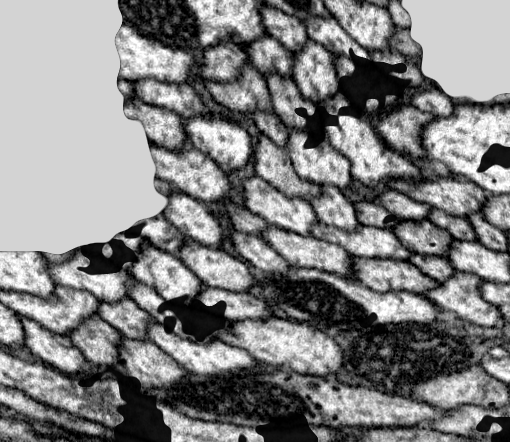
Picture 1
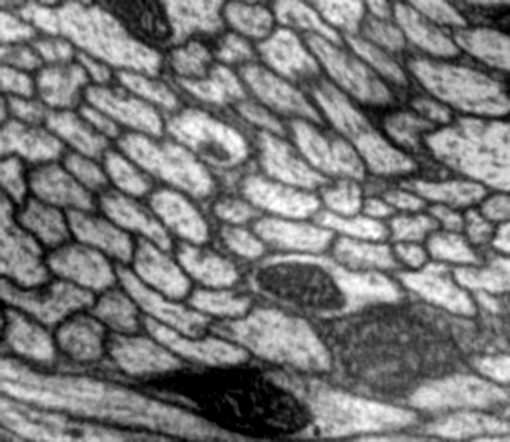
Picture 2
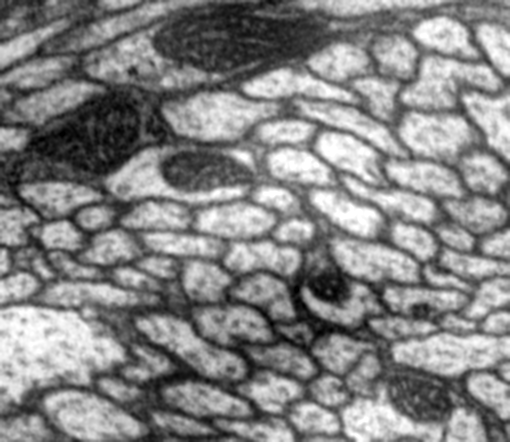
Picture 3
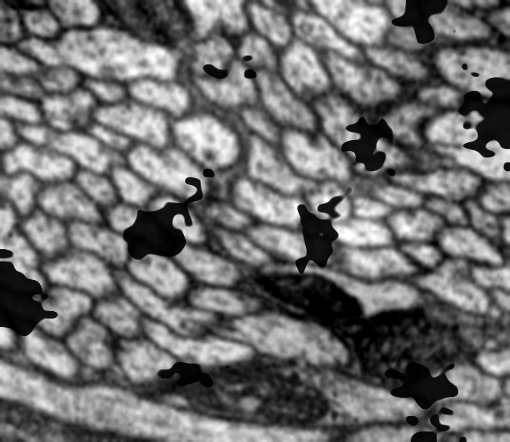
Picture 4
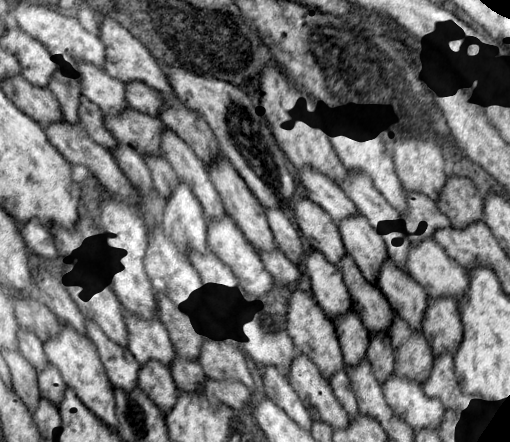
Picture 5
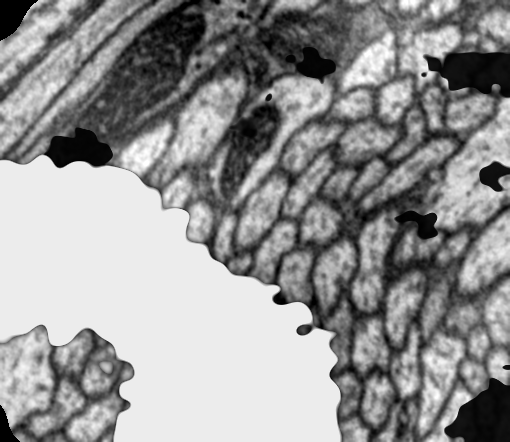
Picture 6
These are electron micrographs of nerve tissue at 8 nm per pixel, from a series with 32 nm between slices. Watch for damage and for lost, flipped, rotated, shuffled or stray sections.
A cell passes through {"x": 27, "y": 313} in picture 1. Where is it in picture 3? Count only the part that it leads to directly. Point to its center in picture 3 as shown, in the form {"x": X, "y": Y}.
{"x": 435, "y": 77}

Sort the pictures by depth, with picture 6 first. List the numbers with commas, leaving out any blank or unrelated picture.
6, 3, 5, 2, 4, 1

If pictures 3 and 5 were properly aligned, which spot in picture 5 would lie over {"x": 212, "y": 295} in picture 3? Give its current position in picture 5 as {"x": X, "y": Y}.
{"x": 182, "y": 248}

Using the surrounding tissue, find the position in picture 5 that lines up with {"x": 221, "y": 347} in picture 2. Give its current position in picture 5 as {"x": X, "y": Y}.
{"x": 343, "y": 145}

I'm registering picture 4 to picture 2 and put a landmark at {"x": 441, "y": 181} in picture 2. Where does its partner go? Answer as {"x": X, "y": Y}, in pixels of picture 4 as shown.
{"x": 428, "y": 170}

